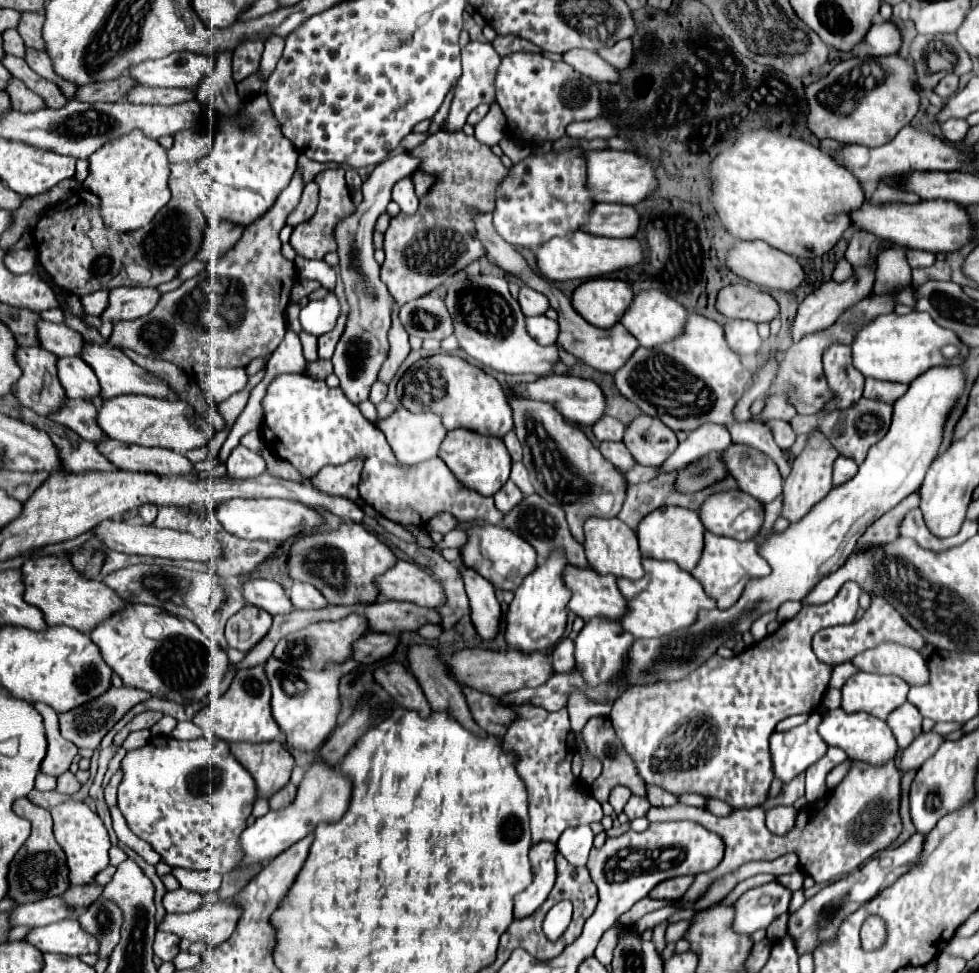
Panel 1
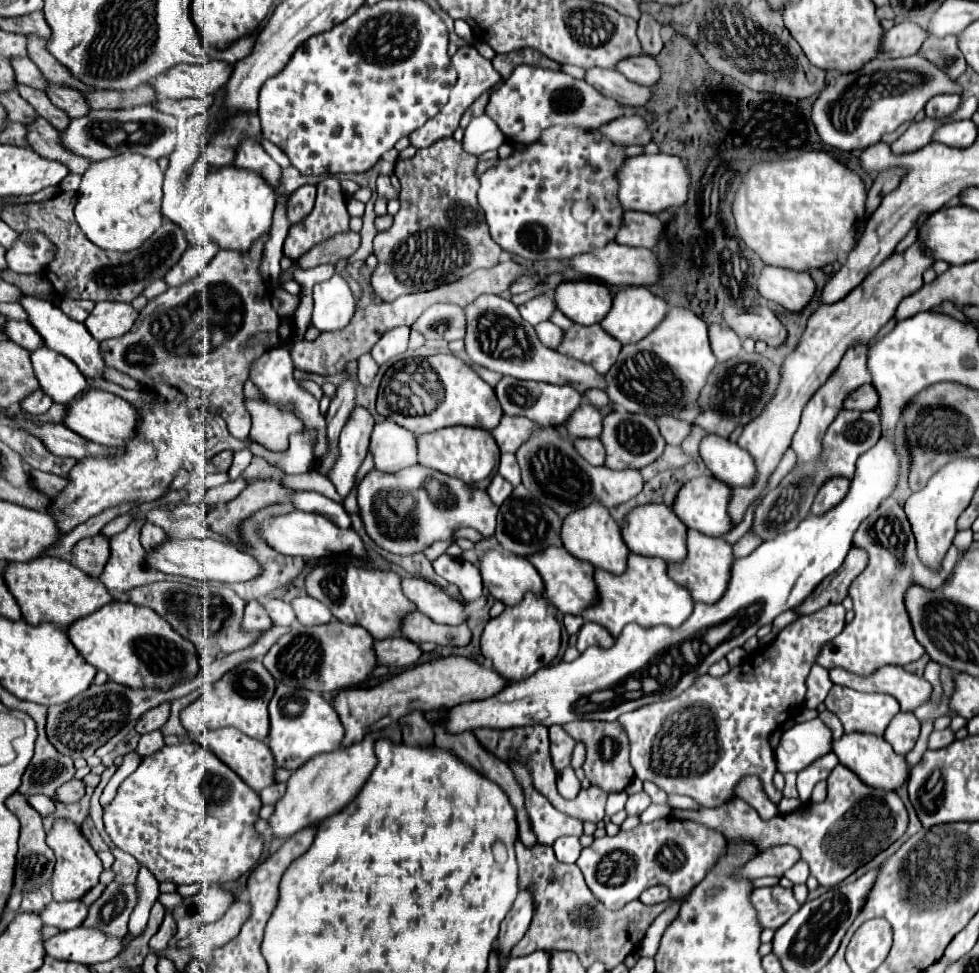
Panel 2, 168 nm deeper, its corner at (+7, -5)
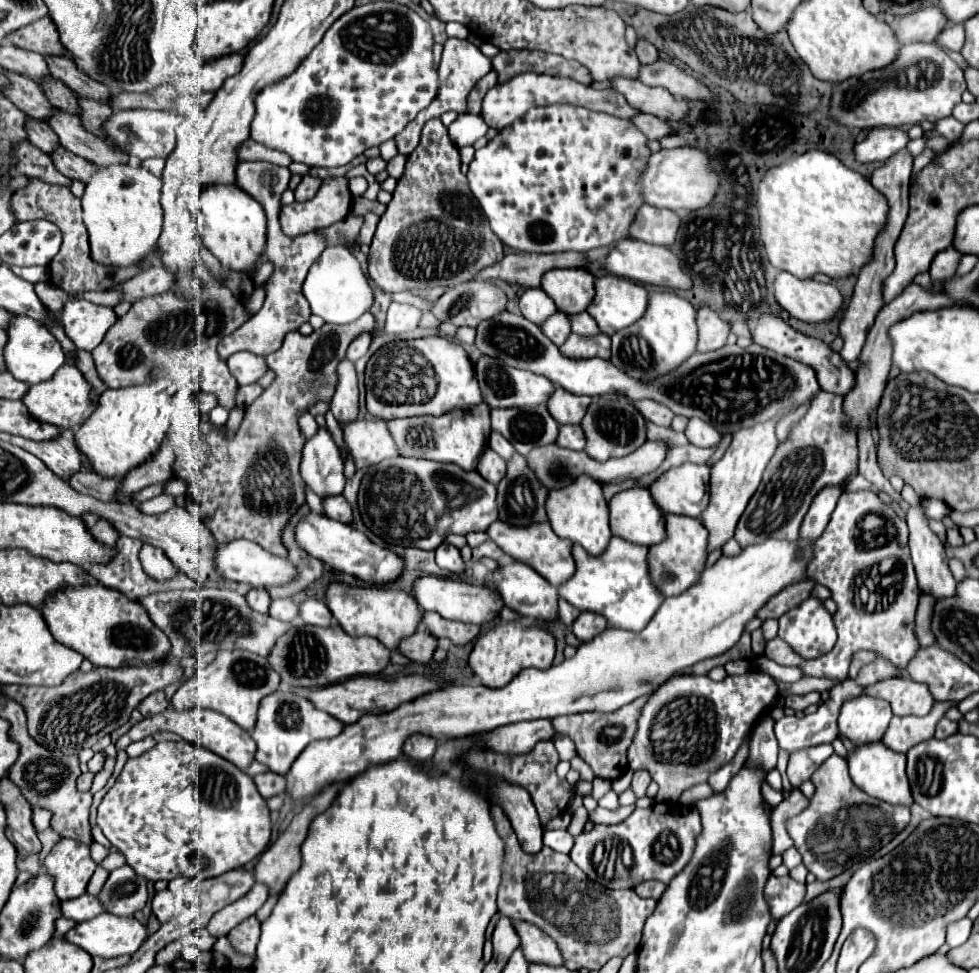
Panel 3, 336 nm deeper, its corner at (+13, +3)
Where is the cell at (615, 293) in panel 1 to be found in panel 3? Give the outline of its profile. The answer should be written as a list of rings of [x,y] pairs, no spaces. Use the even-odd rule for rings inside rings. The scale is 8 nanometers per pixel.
[[[555,268],[543,276],[541,288],[553,298],[559,312],[579,314],[593,302],[595,276],[585,268]]]

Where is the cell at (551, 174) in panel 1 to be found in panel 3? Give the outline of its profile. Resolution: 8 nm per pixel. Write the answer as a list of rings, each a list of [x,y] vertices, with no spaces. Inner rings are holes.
[[[553,104],[529,110],[525,118],[501,130],[485,148],[477,150],[469,164],[467,180],[491,230],[509,248],[537,254],[567,250],[587,252],[627,236],[627,228],[637,208],[643,204],[639,174],[649,154],[647,138],[629,120],[591,112],[581,106]]]

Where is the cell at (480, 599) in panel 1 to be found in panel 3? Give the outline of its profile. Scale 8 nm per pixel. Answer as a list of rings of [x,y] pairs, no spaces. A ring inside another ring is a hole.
[[[441,544],[435,550],[435,560],[437,560],[437,566],[443,570],[449,570],[453,574],[465,572],[465,562],[461,558],[461,552],[459,552],[459,548],[455,548],[451,544]]]

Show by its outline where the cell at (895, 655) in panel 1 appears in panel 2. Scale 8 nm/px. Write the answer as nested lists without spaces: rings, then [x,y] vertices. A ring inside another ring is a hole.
[[[883,666],[871,676],[863,678],[847,670],[833,668],[829,678],[837,686],[847,686],[859,692],[879,692],[893,696],[903,712],[915,712],[931,696],[931,684],[925,678],[919,678],[911,672],[905,672],[899,666]]]

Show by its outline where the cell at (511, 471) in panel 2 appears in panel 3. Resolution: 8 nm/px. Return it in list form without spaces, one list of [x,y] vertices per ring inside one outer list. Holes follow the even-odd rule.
[[[491,432],[487,446],[489,446],[491,450],[495,450],[495,452],[505,460],[505,462],[509,462],[509,456],[515,454],[513,446],[511,446],[511,444],[501,436],[501,434],[497,434],[497,432]]]

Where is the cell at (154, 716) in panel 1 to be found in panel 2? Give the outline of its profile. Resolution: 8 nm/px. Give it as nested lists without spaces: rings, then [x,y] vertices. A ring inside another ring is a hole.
[[[163,702],[163,704],[147,710],[147,712],[139,718],[135,730],[137,730],[139,734],[147,734],[147,732],[159,730],[159,728],[169,720],[169,708],[171,708],[171,704]]]

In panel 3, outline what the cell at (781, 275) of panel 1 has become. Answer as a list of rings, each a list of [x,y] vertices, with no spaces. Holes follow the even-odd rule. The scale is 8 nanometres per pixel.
[[[787,272],[777,274],[773,294],[783,310],[805,322],[829,320],[843,304],[843,298],[833,284],[821,284],[811,278],[801,280]]]

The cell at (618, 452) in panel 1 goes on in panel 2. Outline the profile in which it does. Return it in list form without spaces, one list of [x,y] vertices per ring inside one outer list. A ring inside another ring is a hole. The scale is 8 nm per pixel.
[[[575,438],[573,440],[575,450],[589,462],[595,466],[601,466],[605,462],[605,450],[603,444],[597,438]]]

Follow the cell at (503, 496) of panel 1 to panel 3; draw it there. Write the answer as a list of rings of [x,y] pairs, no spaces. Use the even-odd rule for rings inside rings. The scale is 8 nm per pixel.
[[[485,448],[485,452],[481,454],[477,472],[479,472],[487,482],[499,484],[501,478],[505,476],[505,470],[507,470],[507,464],[505,464],[497,454],[493,454],[491,448]]]

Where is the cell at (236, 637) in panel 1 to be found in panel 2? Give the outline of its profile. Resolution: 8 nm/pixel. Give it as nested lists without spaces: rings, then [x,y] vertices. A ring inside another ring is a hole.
[[[249,602],[245,608],[245,618],[243,618],[243,626],[249,630],[263,630],[263,628],[271,628],[273,622],[267,614],[267,610],[259,604],[259,602]]]

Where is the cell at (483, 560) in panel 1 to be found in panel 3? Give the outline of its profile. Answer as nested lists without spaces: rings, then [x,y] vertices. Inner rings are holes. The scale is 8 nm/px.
[[[513,560],[511,564],[497,568],[501,580],[497,592],[505,606],[519,616],[531,616],[541,620],[553,620],[557,616],[557,590],[545,582],[531,566]]]

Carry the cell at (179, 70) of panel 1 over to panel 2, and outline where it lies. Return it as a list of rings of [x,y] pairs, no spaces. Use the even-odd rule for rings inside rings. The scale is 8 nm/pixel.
[[[211,60],[203,66],[175,66],[175,70],[167,70],[159,82],[153,82],[153,88],[161,98],[209,98],[219,92],[229,80],[233,72],[233,64]]]

